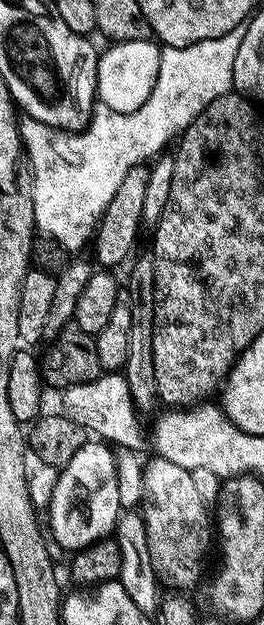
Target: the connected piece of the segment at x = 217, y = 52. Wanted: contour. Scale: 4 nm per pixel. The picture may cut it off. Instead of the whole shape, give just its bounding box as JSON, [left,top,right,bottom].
[19,26,245,249]

